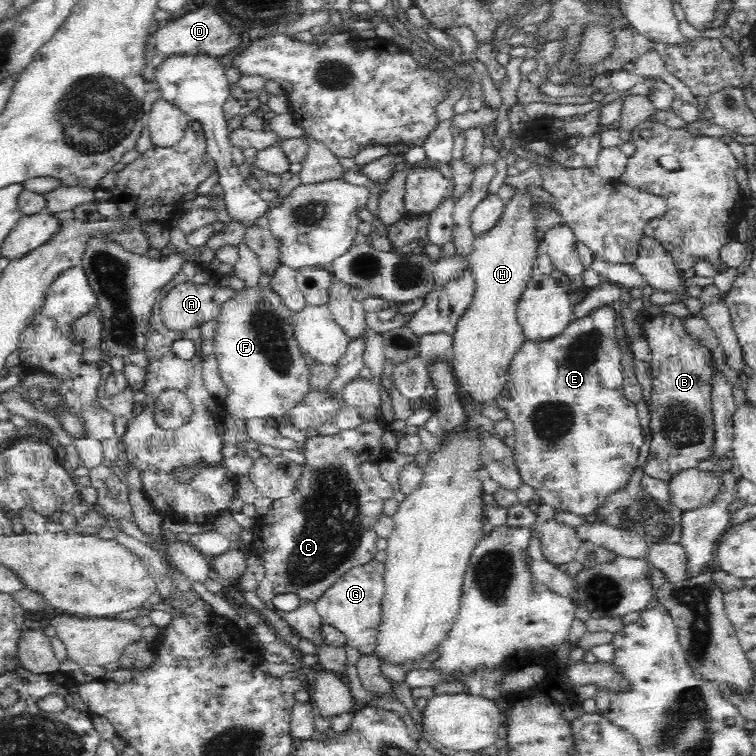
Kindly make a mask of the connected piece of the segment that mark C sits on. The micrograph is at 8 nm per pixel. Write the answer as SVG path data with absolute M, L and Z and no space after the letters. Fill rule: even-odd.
M361 412L359 415L362 419L360 426L352 430L340 431L333 436L310 437L301 445L301 450L306 456L306 464L301 466L301 478L295 482L293 494L274 500L272 509L265 516L257 518L255 537L260 544L259 557L265 569L265 576L255 593L267 608L276 611L289 623L297 638L302 636L315 644L323 642L320 635L321 617L315 608L316 598L330 589L345 573L375 560L374 555L378 551L377 539L379 538L375 526L385 515L385 500L373 494L370 486L363 481L360 469L364 462L378 465L394 452L390 451L388 444L382 442L383 434L386 431L392 431L392 426L383 417L363 418ZM288 592L294 592L300 598L299 607L284 613L274 607L272 598L277 594L288 594Z

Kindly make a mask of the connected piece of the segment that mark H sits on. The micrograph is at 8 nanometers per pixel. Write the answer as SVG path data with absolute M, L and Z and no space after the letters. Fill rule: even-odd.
M515 194L505 201L502 220L486 236L477 238L468 260L477 280L477 291L453 334L452 366L457 371L455 377L461 398L470 396L473 402L492 403L496 390L506 385L501 380L504 368L512 354L525 343L516 325L516 302L531 272L537 268L539 234L534 228L535 215L531 209L536 202L532 200L532 195Z

